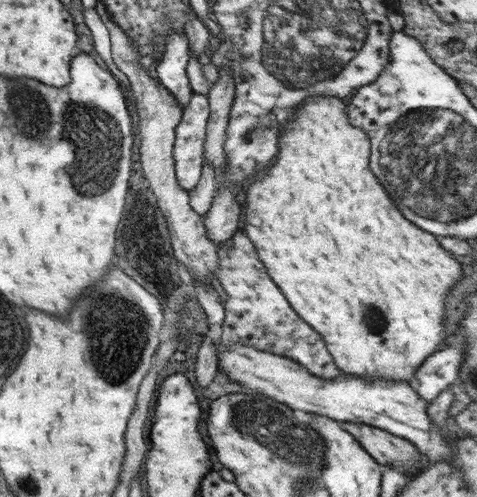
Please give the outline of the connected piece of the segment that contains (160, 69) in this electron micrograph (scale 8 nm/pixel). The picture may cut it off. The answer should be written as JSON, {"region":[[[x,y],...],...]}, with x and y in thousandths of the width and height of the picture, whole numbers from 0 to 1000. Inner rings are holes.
{"region":[[[365,62],[352,72],[348,105],[333,125],[319,135],[319,147],[335,169],[342,169],[386,217],[405,181],[390,145],[398,121],[396,80],[388,66]]]}

